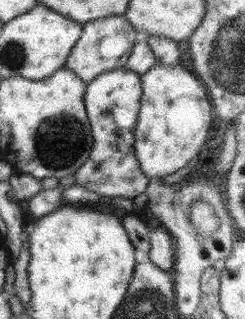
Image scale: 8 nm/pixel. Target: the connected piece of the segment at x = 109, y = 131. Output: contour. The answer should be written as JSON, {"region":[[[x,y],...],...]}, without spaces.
{"region":[[[125,67],[101,73],[87,83],[84,101],[93,135],[93,146],[88,159],[73,173],[76,185],[81,185],[88,191],[99,193],[104,197],[132,197],[145,193],[149,184],[149,177],[142,173],[134,153],[134,128],[141,102],[141,76]]]}

